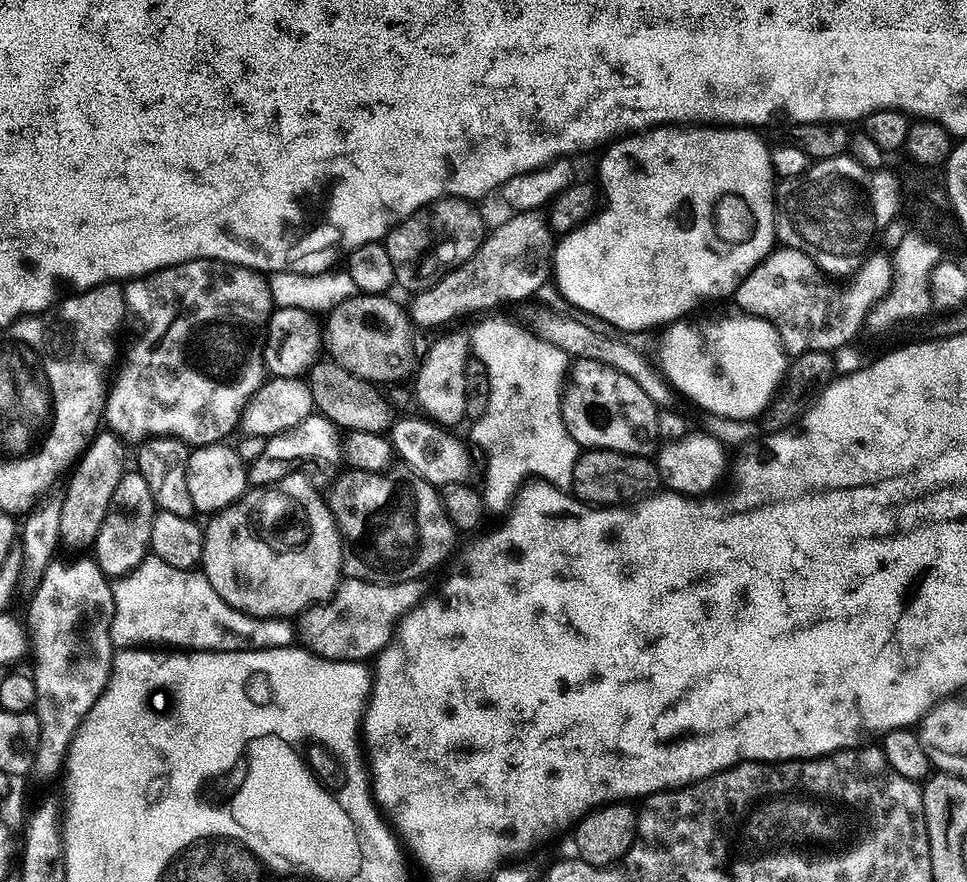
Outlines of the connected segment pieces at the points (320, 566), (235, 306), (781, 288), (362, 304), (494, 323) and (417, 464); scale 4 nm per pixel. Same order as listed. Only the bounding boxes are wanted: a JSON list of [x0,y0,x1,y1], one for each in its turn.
[[200,474,344,618],[102,260,274,446],[734,247,892,357],[324,294,418,386],[470,314,582,513],[390,418,473,485]]

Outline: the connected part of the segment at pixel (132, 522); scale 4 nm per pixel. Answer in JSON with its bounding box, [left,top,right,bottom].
[94,470,158,578]

